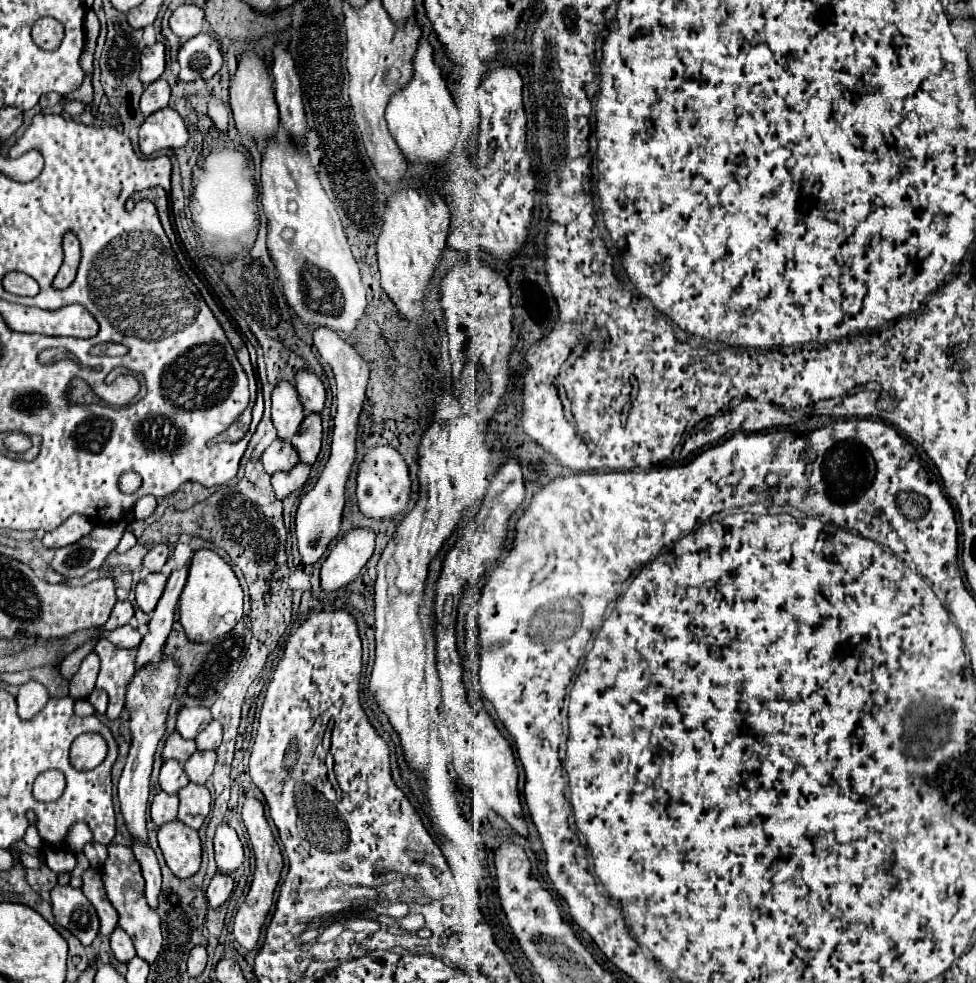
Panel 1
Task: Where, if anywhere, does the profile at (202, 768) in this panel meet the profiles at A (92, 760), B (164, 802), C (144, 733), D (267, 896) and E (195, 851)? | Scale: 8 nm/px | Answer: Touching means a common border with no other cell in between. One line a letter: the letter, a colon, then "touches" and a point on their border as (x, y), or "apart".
A: apart
B: apart
C: apart
D: apart
E: apart

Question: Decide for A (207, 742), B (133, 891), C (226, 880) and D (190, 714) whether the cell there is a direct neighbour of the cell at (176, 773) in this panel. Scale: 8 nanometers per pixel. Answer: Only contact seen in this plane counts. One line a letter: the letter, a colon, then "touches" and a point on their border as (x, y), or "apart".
A: apart
B: apart
C: apart
D: apart

